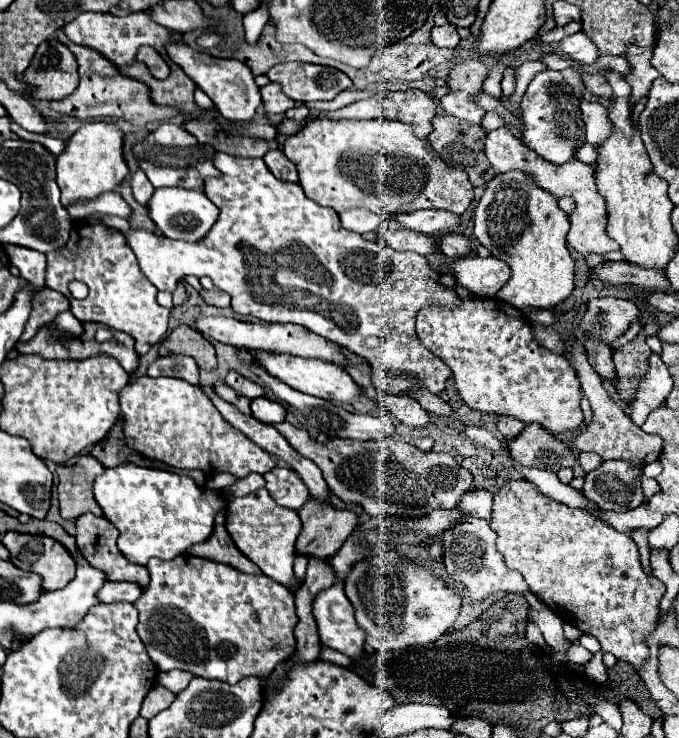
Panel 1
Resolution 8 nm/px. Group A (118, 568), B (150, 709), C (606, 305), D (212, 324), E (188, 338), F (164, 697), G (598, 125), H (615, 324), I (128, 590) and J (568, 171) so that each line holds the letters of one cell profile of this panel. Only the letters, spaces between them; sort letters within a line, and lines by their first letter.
A
B F
C H
D
E
G
I
J

